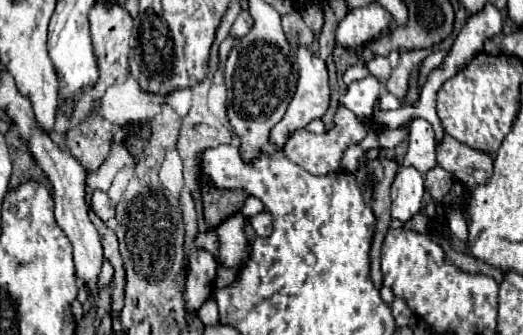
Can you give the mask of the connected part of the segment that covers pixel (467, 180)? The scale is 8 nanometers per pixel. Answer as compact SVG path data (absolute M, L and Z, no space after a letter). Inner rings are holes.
M443 132L443 140L435 144L437 164L451 172L453 180L461 182L465 190L471 194L479 184L487 184L493 172L493 154L475 150L447 132Z

